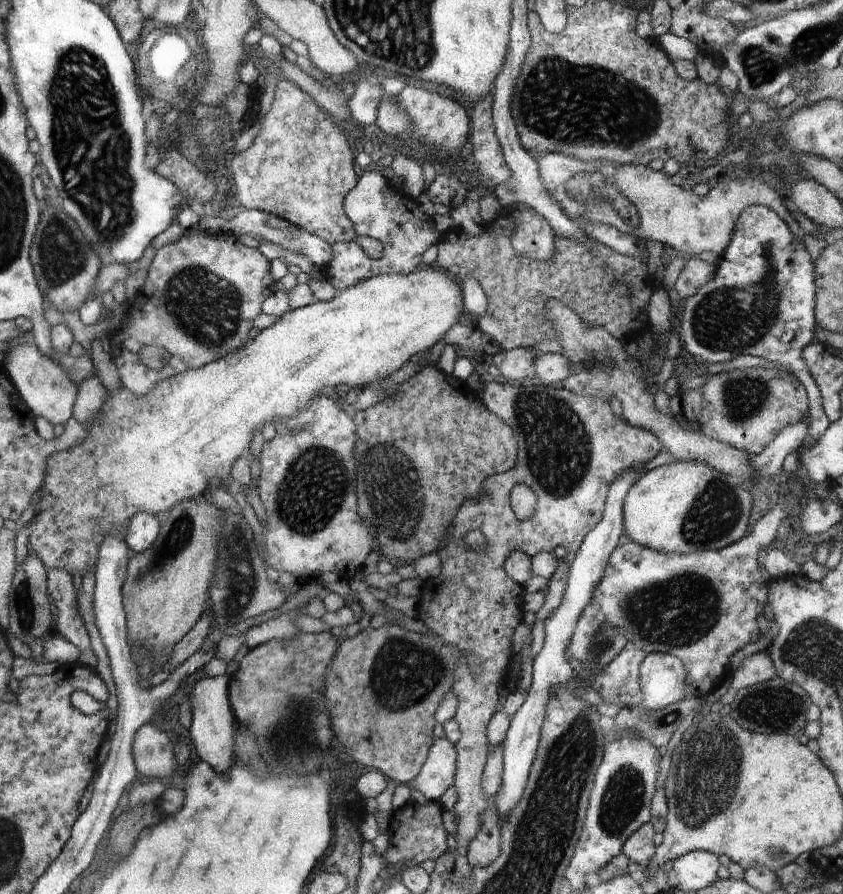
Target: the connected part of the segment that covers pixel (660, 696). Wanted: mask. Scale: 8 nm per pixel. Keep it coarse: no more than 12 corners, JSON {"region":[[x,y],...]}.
{"region":[[653,652],[642,660],[640,705],[652,713],[686,696],[679,657]]}

